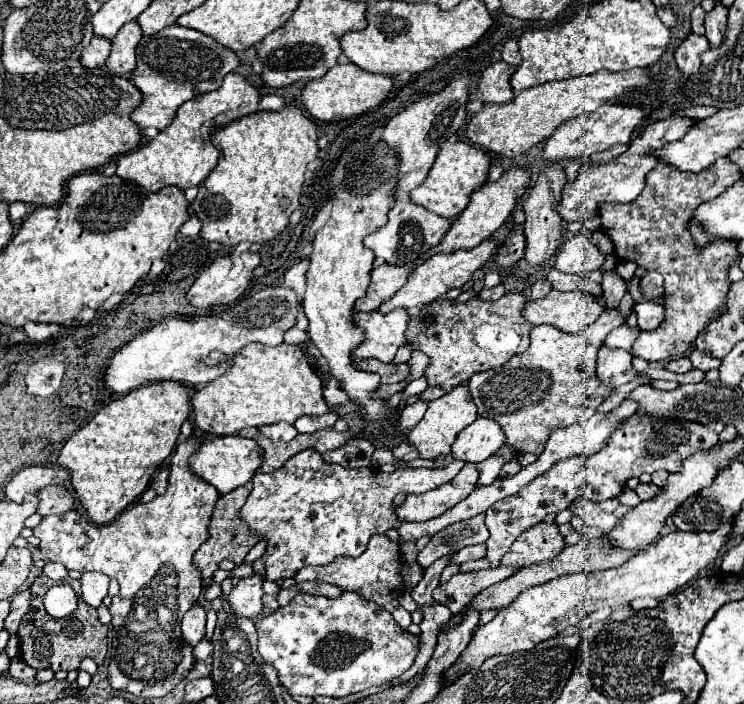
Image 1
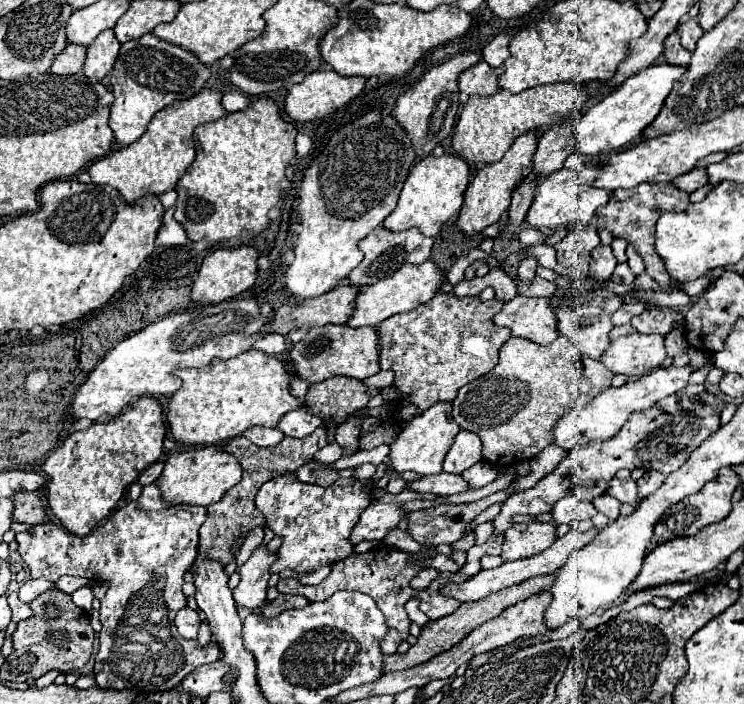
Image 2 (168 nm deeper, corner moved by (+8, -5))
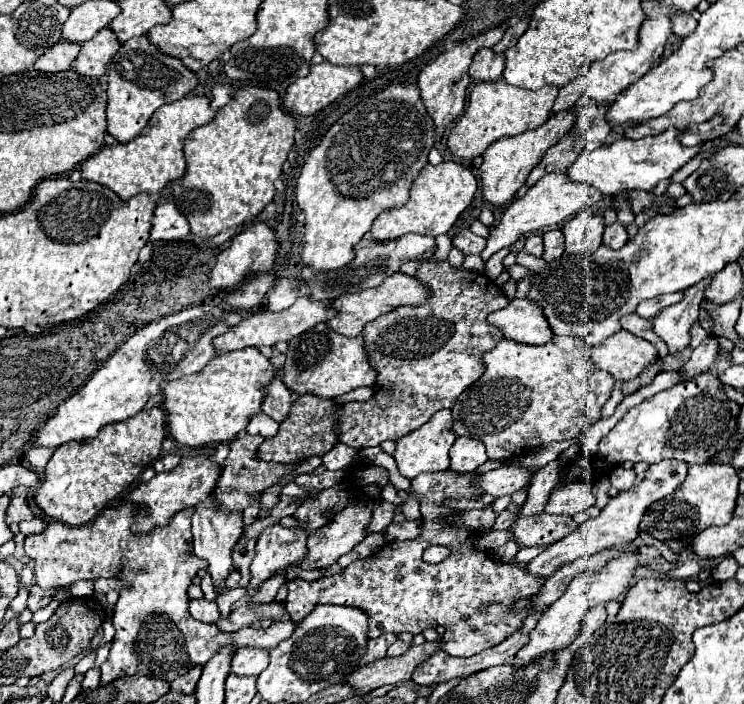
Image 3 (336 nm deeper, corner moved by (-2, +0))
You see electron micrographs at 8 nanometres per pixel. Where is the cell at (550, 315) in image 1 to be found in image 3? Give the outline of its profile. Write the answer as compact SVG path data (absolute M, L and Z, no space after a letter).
M512 299L508 307L490 313L490 325L502 329L506 339L526 345L544 345L552 339L552 329L542 309L528 299Z

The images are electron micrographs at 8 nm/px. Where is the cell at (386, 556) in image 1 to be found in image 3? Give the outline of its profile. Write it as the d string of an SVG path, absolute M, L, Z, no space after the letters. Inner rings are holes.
M452 469L418 475L410 483L408 493L416 495L420 501L422 533L412 541L394 541L394 543L384 545L376 555L350 563L342 575L328 575L328 577L322 577L318 581L312 581L312 583L304 581L304 579L292 579L288 583L288 599L286 599L286 611L288 611L290 619L294 623L298 623L306 615L310 615L310 611L316 605L328 605L328 603L332 605L334 603L334 605L358 607L358 609L366 611L366 615L368 615L368 639L376 639L382 633L400 635L404 631L416 635L428 627L442 625L445 633L441 639L441 649L448 655L458 655L458 657L472 657L484 649L498 645L502 639L506 639L514 631L518 631L522 627L524 619L528 617L528 609L512 611L514 603L518 599L532 599L546 579L534 577L532 573L526 573L526 569L522 569L522 567L502 563L500 559L492 557L484 549L478 549L476 547L476 541L480 537L478 533L466 529L466 527L454 525L454 523L444 523L446 517L456 513L454 509L444 507L446 499L480 499L482 497L482 491L476 487L478 477L482 477L482 473L462 475L462 473L454 473ZM432 543L440 543L440 545L448 547L452 551L450 557L446 557L438 565L424 563L422 553Z

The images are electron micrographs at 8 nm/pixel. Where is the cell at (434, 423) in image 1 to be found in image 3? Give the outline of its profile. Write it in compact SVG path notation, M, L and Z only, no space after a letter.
M448 409L438 411L428 423L424 423L422 427L418 427L416 431L412 431L410 435L404 435L402 439L396 441L396 451L394 451L394 461L398 465L398 471L402 477L406 479L414 479L420 473L428 473L428 471L444 471L450 467L450 457L448 451L452 447L452 443L456 441L456 435L450 431L450 423L452 423L452 415Z

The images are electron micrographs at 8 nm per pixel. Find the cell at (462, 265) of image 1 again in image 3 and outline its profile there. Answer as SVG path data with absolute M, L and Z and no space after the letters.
M394 273L394 275L386 277L386 281L382 281L382 285L378 285L378 287L364 289L364 291L352 293L352 295L342 295L336 301L332 301L330 305L334 305L334 311L338 311L338 317L332 317L330 321L324 321L324 323L328 329L332 329L340 335L358 337L368 321L374 321L376 317L380 317L400 305L422 305L426 299L428 299L428 289L418 279L402 275L402 273Z

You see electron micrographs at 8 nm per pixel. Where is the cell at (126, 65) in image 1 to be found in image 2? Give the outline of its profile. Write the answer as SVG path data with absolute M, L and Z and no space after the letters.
M104 30L90 46L88 46L88 56L84 64L84 74L98 82L102 80L114 66L116 56L120 50L120 42L116 42L114 30Z

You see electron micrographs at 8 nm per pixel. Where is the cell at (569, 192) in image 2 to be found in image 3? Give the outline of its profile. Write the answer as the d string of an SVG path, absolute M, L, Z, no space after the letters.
M564 173L544 175L536 185L528 187L526 195L514 199L506 207L506 211L502 213L500 221L490 227L490 233L486 237L486 249L482 251L484 261L488 261L492 253L496 253L498 249L510 247L512 243L516 243L518 237L522 237L524 233L532 233L532 231L538 231L542 227L560 225L564 219L576 215L578 211L582 211L584 207L588 207L600 199L602 199L602 193L598 193L596 189L592 189L584 183L572 183Z

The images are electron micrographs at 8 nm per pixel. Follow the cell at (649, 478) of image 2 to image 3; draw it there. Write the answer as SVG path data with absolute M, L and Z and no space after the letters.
M664 459L664 461L658 461L658 463L650 465L644 473L636 475L634 489L628 489L626 493L618 493L614 499L610 499L610 503L600 511L598 517L590 519L588 523L578 527L568 537L564 537L558 543L550 545L544 553L540 553L536 559L532 559L526 565L526 569L530 573L534 573L534 575L550 577L564 563L572 563L572 561L576 561L576 559L580 559L584 555L594 555L598 551L612 549L612 547L618 547L618 545L634 541L638 537L638 523L642 521L642 515L646 513L646 509L654 501L674 493L674 489L686 479L686 473L688 473L688 465L682 463L682 461L674 461L674 459Z

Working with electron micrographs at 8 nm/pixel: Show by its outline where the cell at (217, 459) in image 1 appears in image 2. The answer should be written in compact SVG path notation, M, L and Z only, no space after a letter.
M204 446L204 448L190 448L178 454L172 454L166 460L164 472L158 478L162 496L168 504L192 504L192 506L210 506L218 502L236 482L240 482L242 470L240 462L232 458L226 450L218 446Z

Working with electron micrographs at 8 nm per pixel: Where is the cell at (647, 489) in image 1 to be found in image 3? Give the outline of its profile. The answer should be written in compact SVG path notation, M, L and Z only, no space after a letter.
M614 469L614 473L610 473L610 483L618 489L618 491L628 491L632 485L634 485L634 479L636 479L636 471L634 469Z

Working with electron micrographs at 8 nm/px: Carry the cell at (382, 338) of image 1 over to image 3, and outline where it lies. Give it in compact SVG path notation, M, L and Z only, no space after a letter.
M316 325L314 329L308 329L302 333L302 337L294 337L288 343L286 361L282 367L282 381L284 385L296 393L306 395L312 393L322 399L334 399L344 393L350 393L358 387L370 387L376 381L376 373L368 363L362 337L344 337L338 335L326 325Z

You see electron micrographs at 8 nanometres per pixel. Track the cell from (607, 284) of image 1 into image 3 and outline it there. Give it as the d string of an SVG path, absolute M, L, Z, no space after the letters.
M616 221L616 223L612 223L612 225L606 225L606 229L604 229L604 239L602 239L604 245L608 245L608 247L612 247L612 249L620 249L620 247L626 243L626 239L628 239L626 227L624 227L620 221Z

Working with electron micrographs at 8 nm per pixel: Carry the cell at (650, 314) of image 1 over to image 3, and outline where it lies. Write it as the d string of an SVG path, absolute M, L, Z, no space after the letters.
M706 277L706 281L698 281L698 285L684 291L684 299L676 305L666 307L656 319L654 319L654 333L666 343L668 355L680 357L680 353L690 343L690 327L694 321L698 321L698 305L704 297L704 289L710 285L712 277Z

